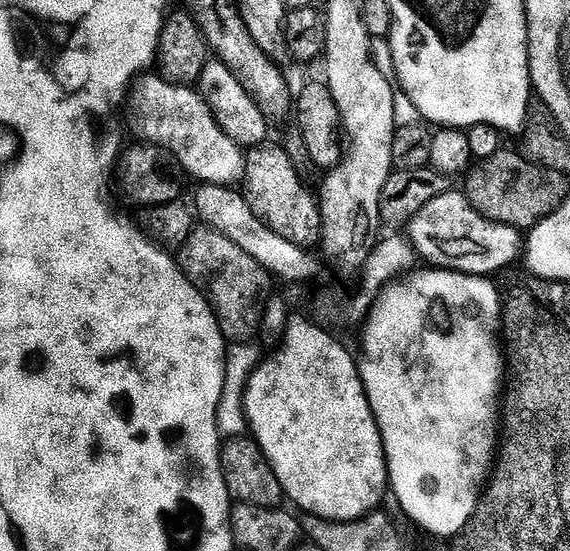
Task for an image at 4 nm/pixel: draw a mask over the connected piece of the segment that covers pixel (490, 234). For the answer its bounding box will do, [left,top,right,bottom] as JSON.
[407,190,523,276]

